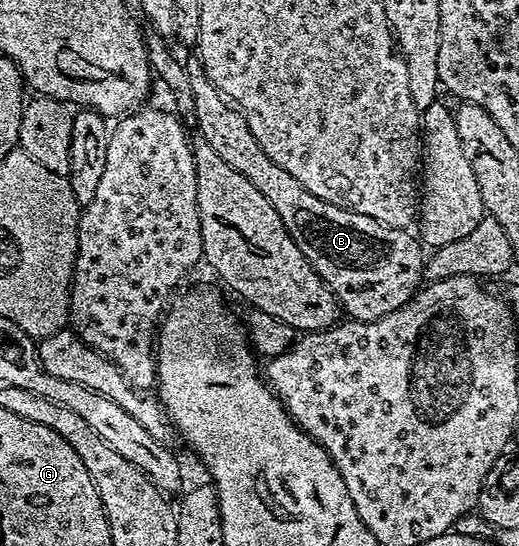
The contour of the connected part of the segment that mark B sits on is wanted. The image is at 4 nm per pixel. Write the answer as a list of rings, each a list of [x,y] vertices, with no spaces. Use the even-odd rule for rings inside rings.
[[[187,60],[185,67],[191,77],[191,93],[188,97],[191,102],[194,101],[194,113],[198,116],[197,132],[200,137],[212,145],[213,150],[224,159],[224,162],[244,175],[244,178],[250,180],[257,190],[262,191],[271,201],[287,231],[296,240],[300,251],[311,267],[317,271],[317,275],[327,284],[347,318],[358,322],[374,322],[382,318],[386,307],[397,304],[396,290],[399,287],[414,286],[418,277],[420,281],[423,276],[426,253],[421,240],[407,229],[390,228],[368,215],[353,213],[350,209],[341,209],[332,203],[316,199],[316,195],[312,195],[312,191],[296,183],[296,179],[292,179],[292,175],[288,175],[284,167],[272,163],[272,159],[264,155],[260,143],[256,143],[256,135],[252,135],[245,116],[222,96],[220,90],[203,73],[201,64],[197,60]]]

